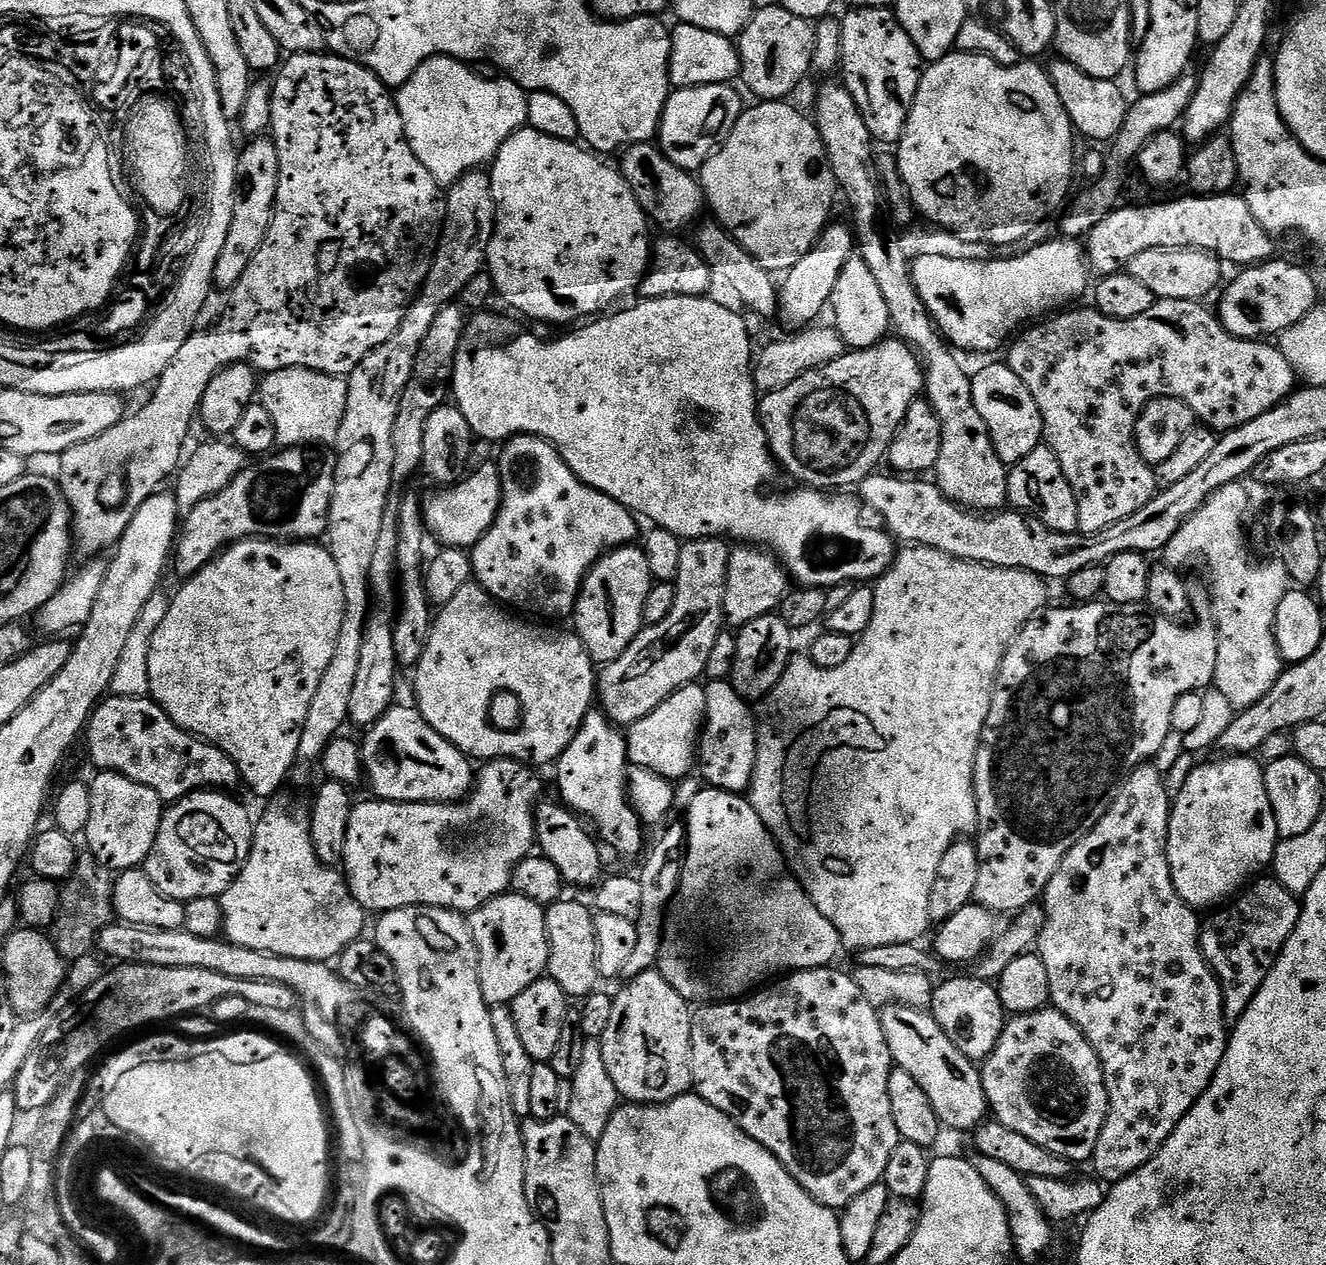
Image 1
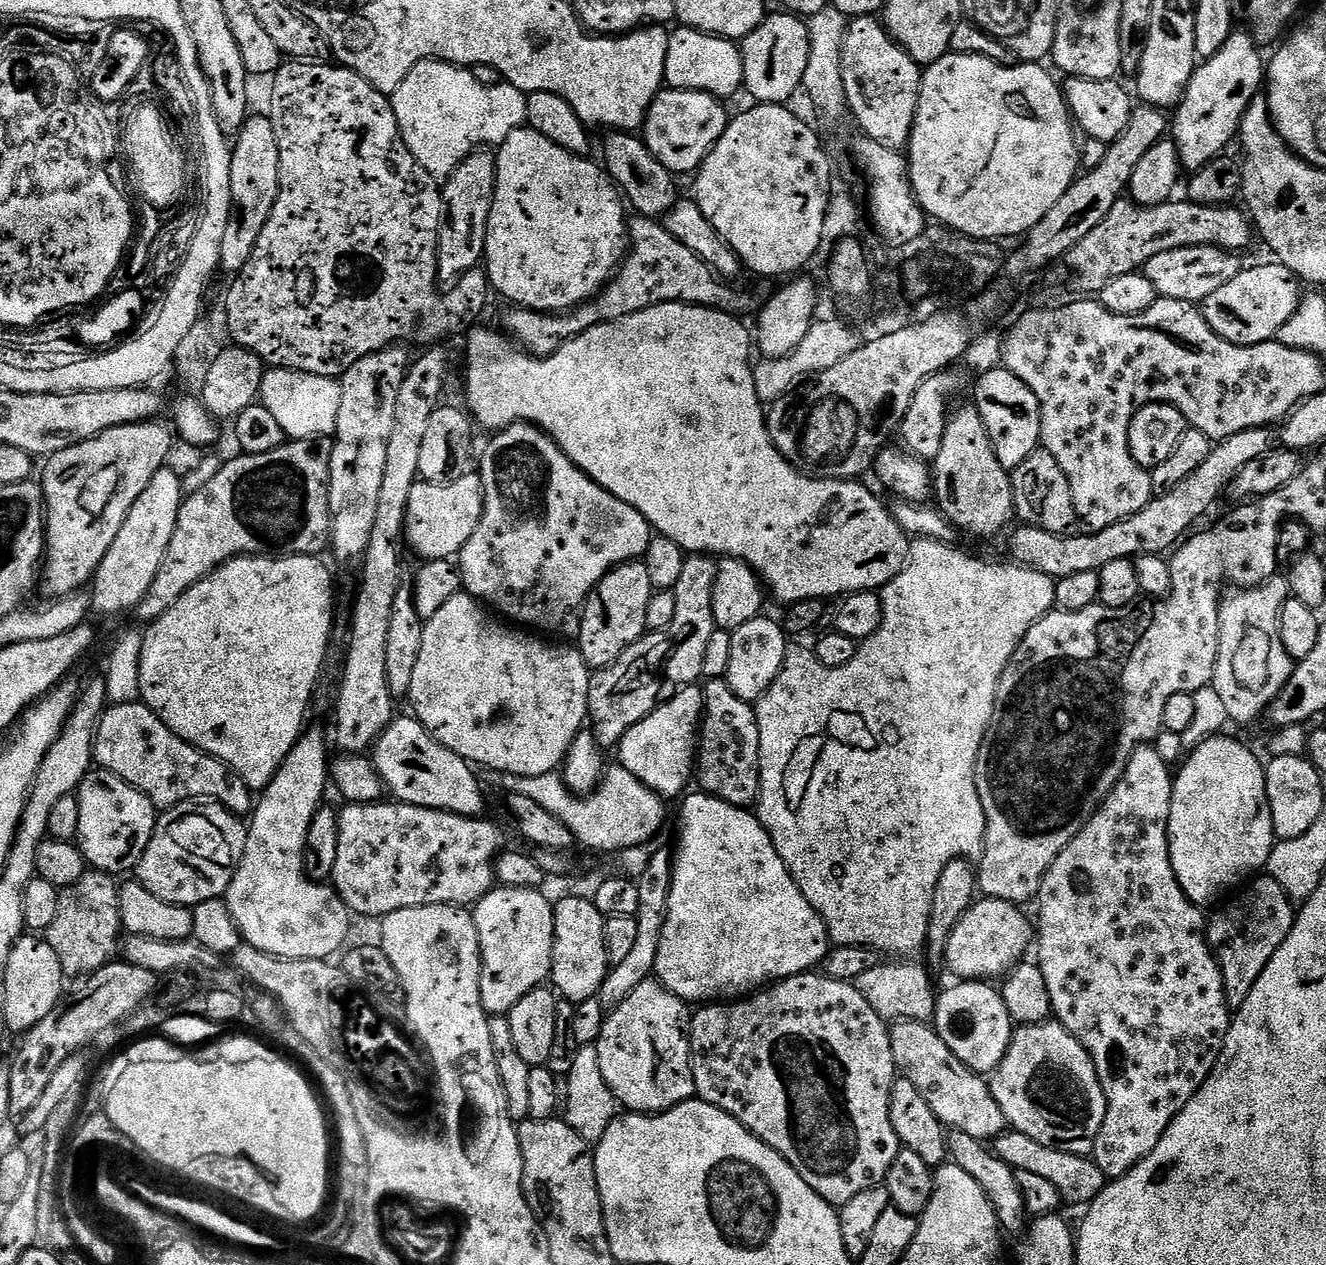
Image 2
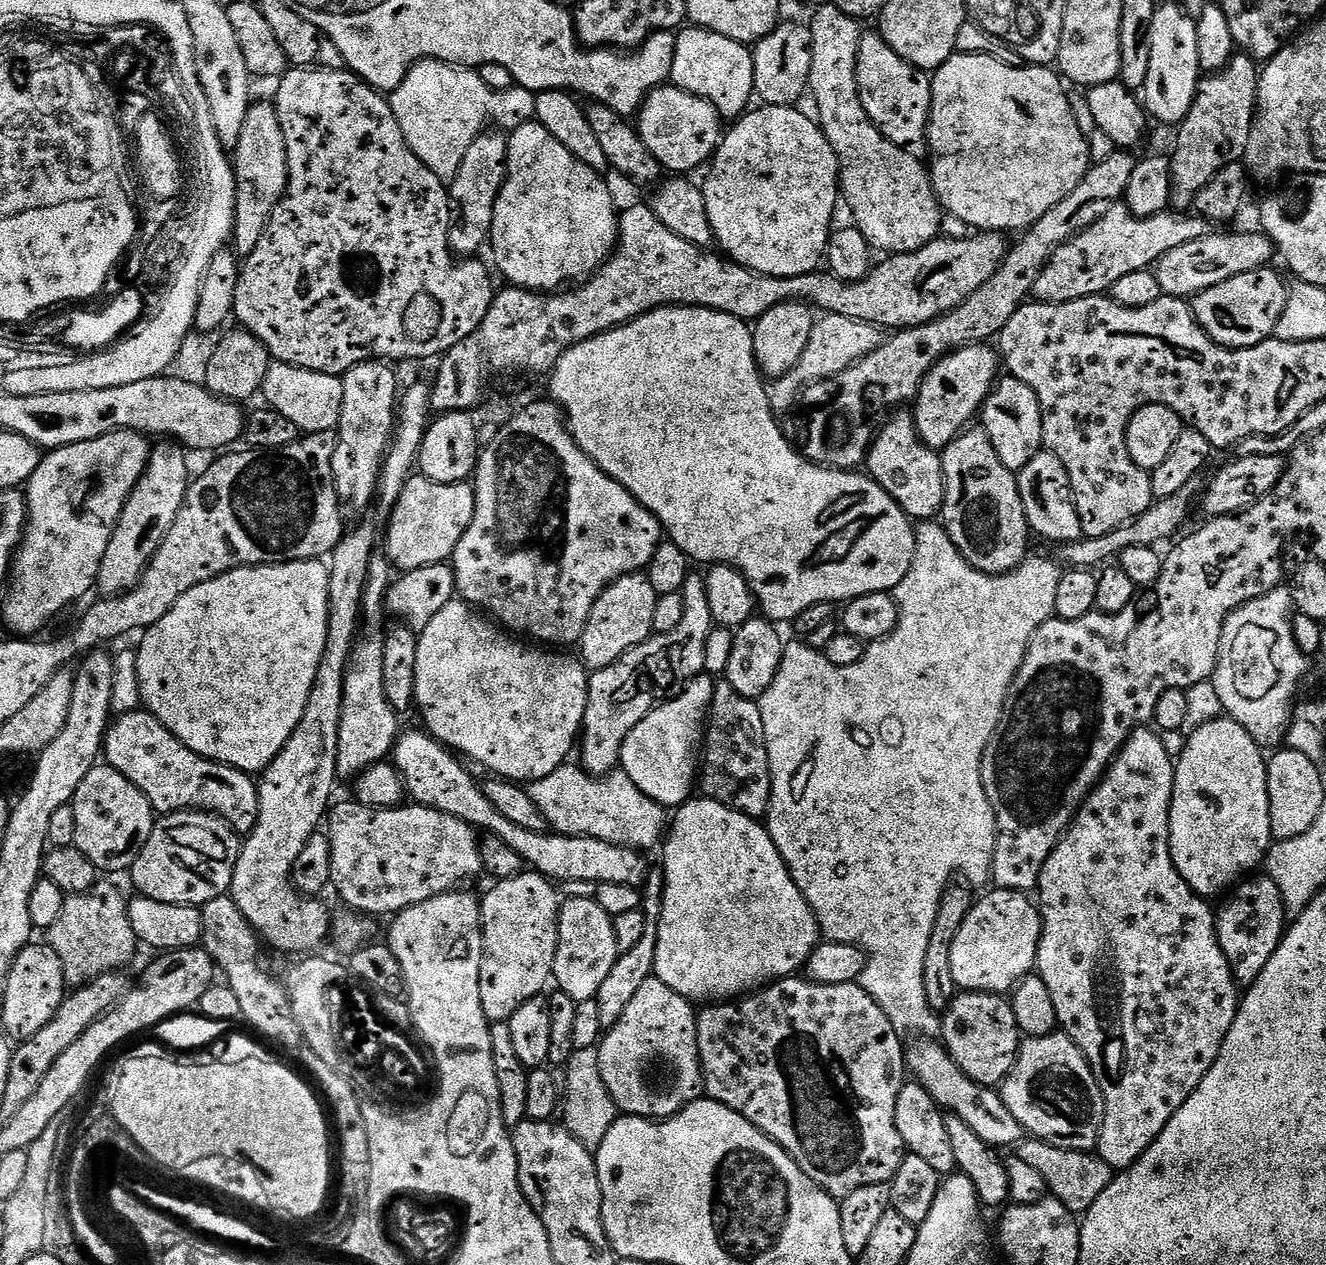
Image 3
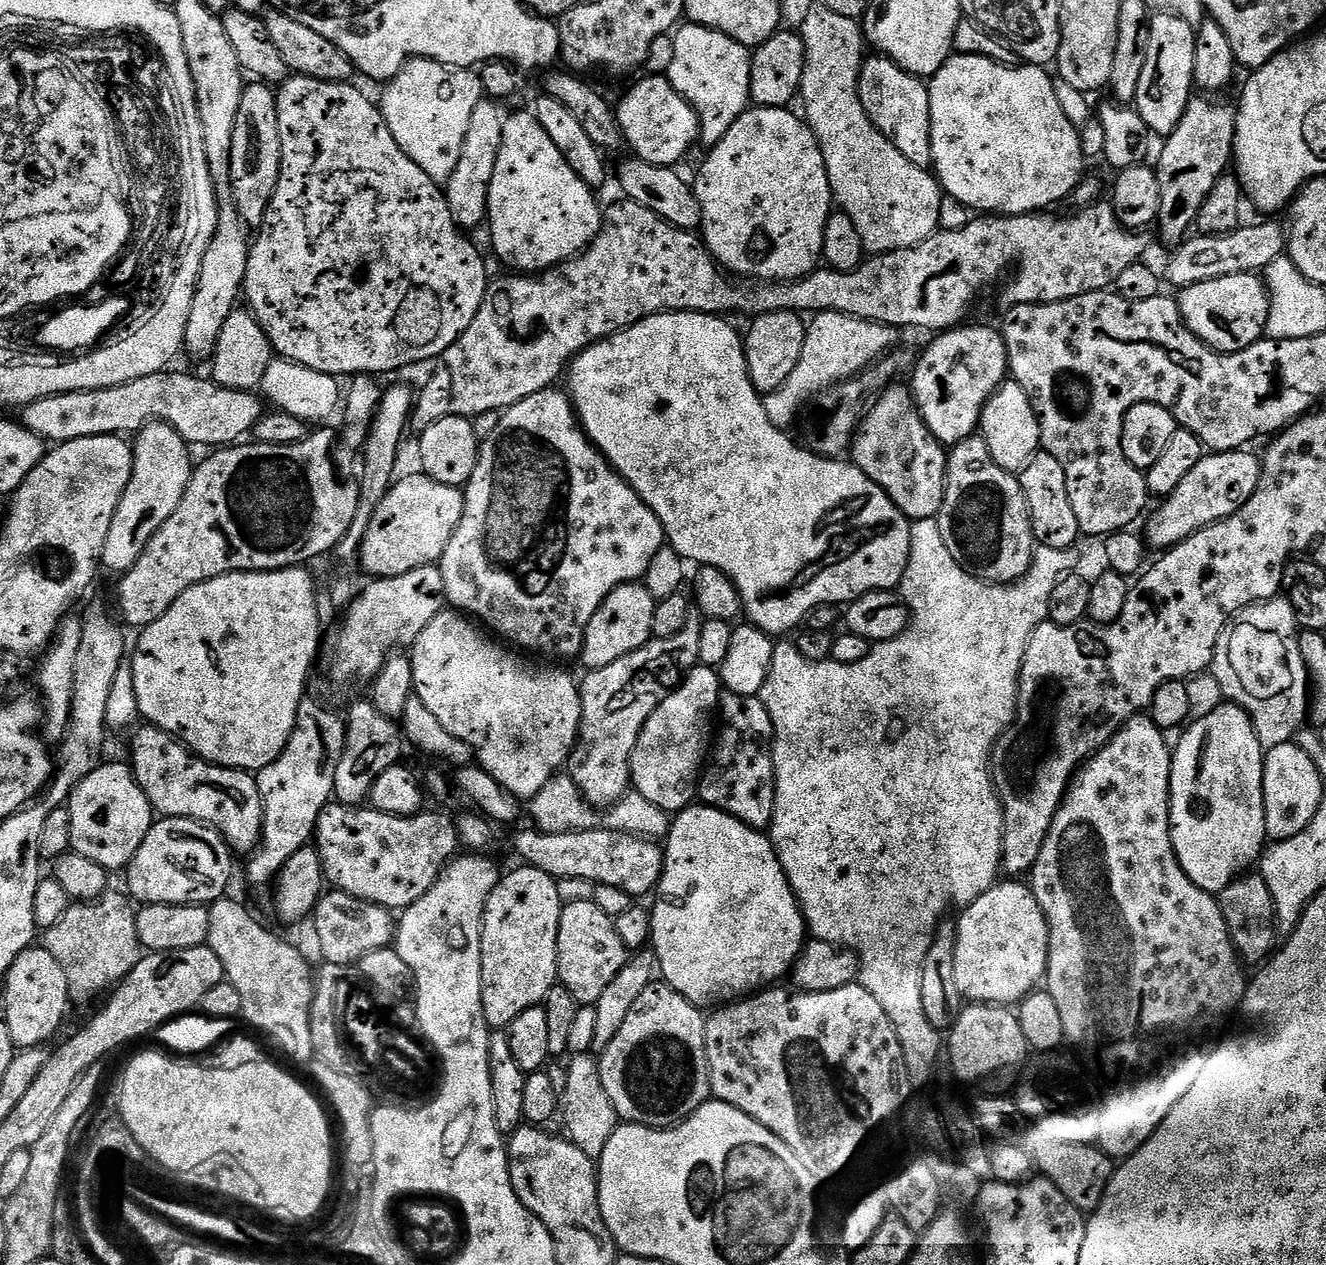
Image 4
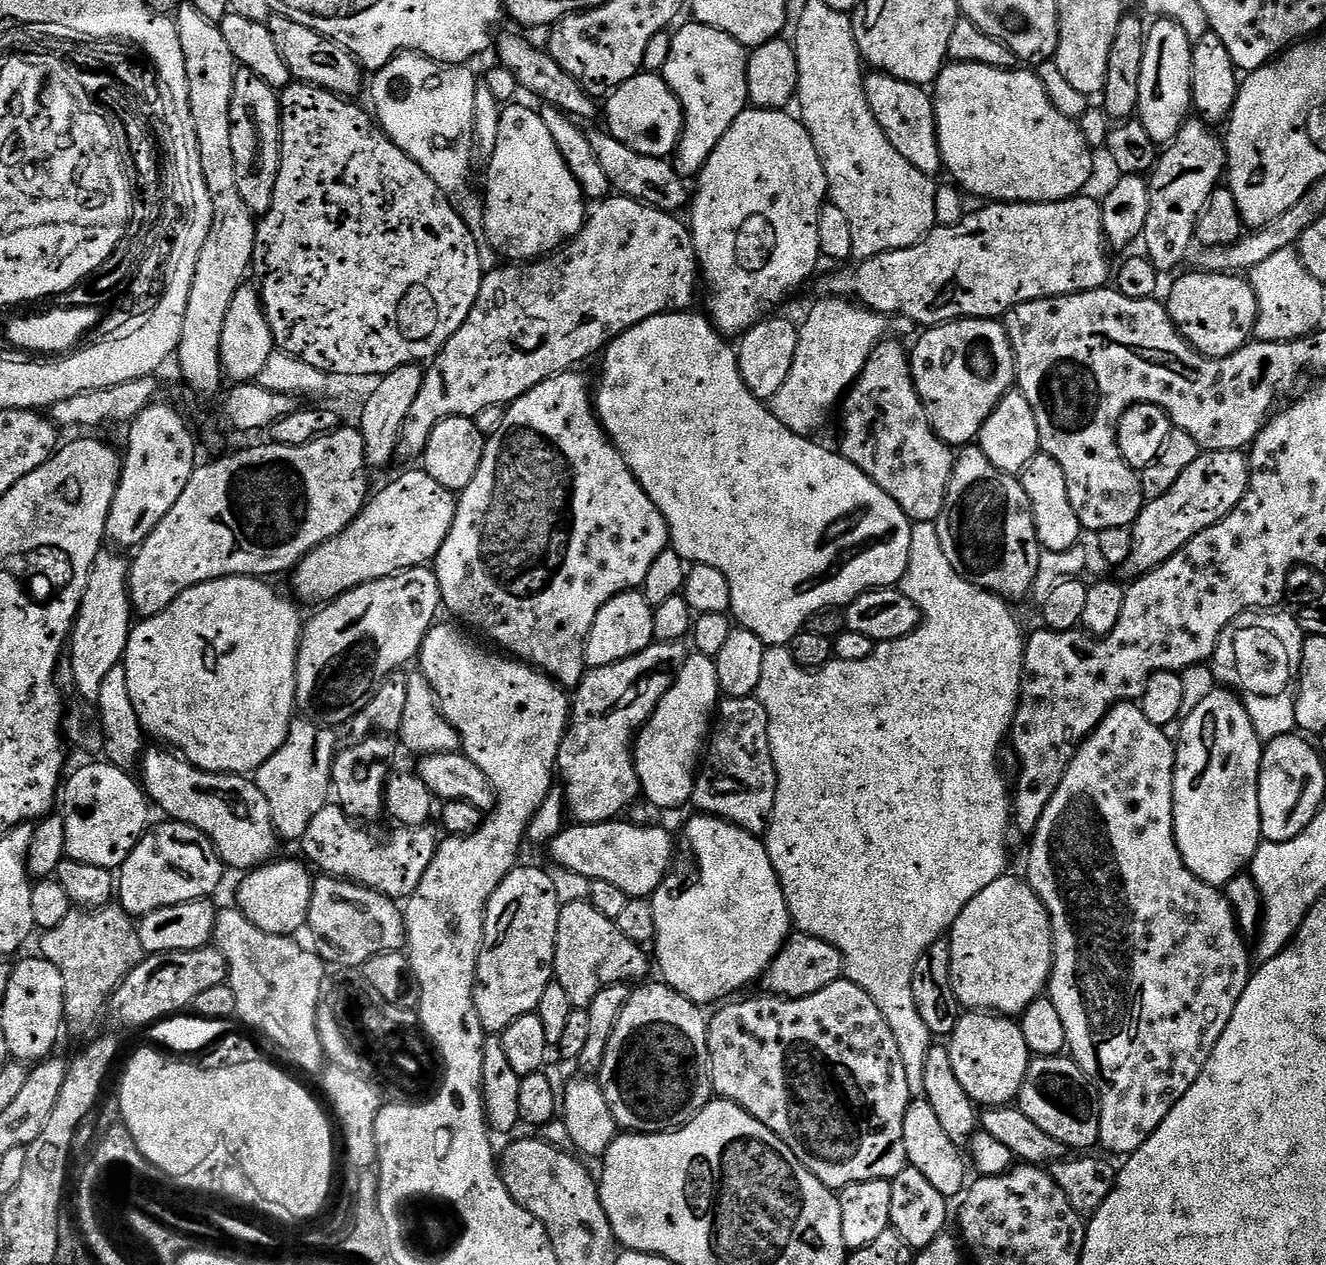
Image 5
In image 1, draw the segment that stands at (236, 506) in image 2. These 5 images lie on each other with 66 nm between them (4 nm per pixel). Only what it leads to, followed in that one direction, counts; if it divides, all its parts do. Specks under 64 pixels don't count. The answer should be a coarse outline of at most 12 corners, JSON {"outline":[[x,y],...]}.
{"outline":[[336,456],[257,459],[187,509],[174,572],[328,530]]}

